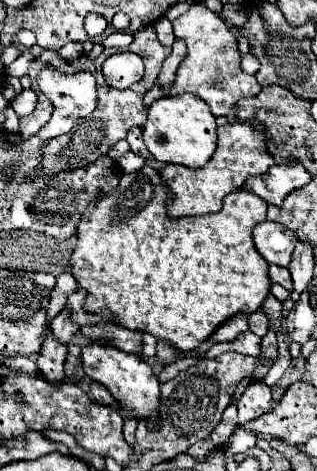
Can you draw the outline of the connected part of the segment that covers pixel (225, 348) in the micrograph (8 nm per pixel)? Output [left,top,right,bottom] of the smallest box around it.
[207,331,261,357]

